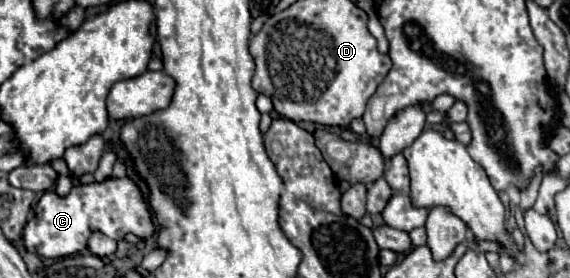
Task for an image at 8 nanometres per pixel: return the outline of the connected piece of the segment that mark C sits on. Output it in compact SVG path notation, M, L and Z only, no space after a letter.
M108 178L104 182L78 184L68 196L58 196L54 190L42 194L34 206L34 216L24 230L24 244L30 252L44 258L64 258L82 252L88 246L92 232L102 232L114 240L122 240L126 234L136 234L146 240L156 234L150 204L144 200L142 190L132 178Z

